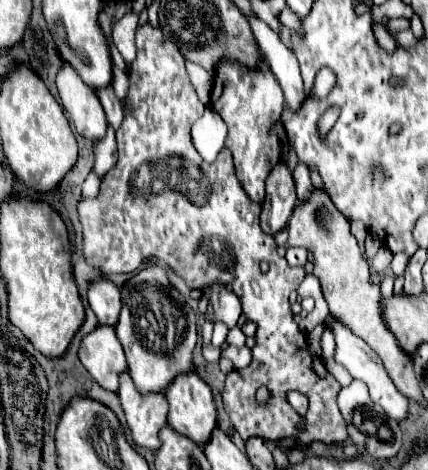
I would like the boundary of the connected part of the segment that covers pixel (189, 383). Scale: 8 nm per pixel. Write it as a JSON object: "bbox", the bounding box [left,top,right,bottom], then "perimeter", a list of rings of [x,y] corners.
{"bbox":[164,371,218,445],"perimeter":[[[188,371],[188,373],[180,373],[180,377],[176,377],[176,381],[172,381],[172,385],[168,385],[164,395],[170,405],[168,425],[174,431],[178,431],[180,435],[196,441],[198,445],[204,445],[204,441],[208,441],[208,437],[218,421],[218,411],[216,411],[216,403],[214,403],[210,387],[194,371]]]}

